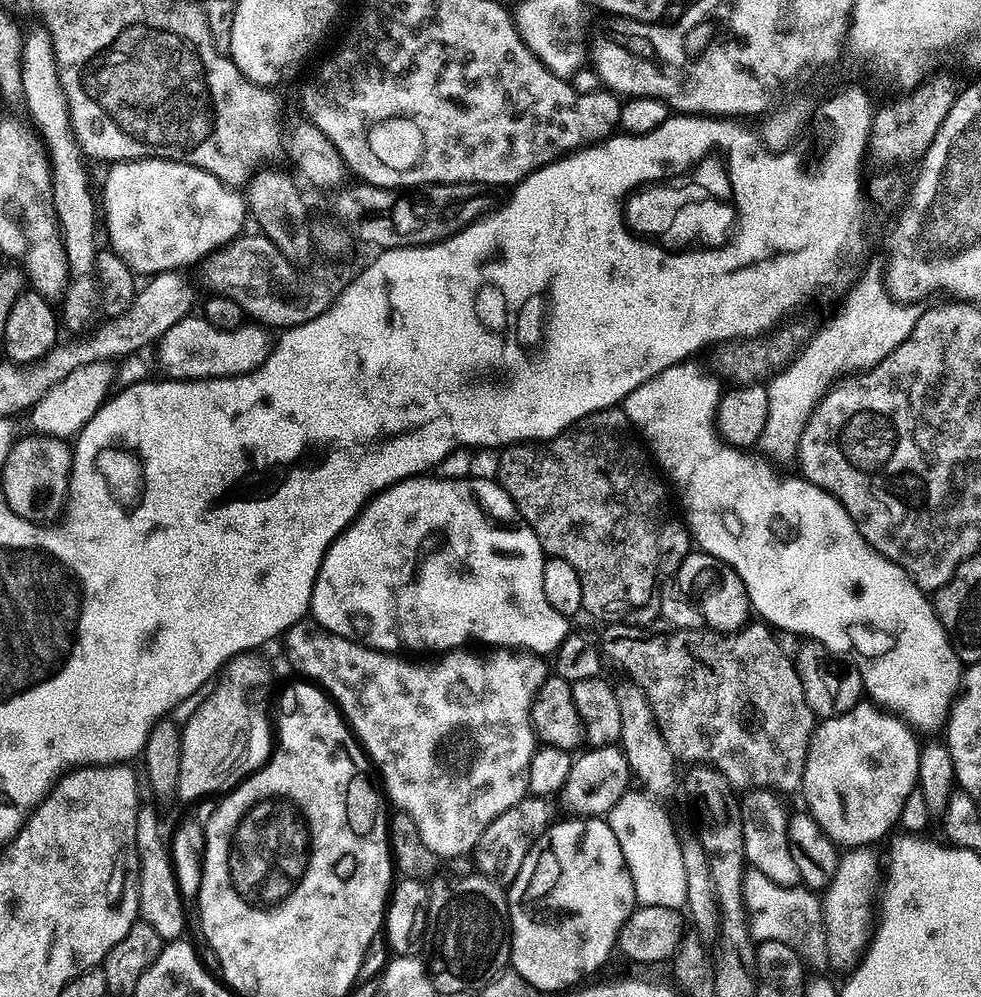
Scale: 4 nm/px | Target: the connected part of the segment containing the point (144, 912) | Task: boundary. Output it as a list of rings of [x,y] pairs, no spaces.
[[[148,806],[136,813],[136,849],[140,859],[139,919],[146,922],[166,942],[181,939],[185,935],[184,899],[180,896],[178,882],[172,865],[172,853],[166,832],[160,829],[160,816]]]

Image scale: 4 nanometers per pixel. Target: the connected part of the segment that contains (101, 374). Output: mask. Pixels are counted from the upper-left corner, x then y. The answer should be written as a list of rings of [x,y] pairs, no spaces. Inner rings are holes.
[[[99,360],[86,366],[78,366],[78,370],[66,374],[62,382],[54,385],[38,403],[32,405],[30,415],[32,415],[32,428],[36,431],[33,433],[44,438],[68,438],[66,436],[72,438],[79,434],[113,391],[116,370],[115,363]]]

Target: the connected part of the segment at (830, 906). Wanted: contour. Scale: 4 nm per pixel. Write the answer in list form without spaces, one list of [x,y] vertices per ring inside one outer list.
[[[868,846],[845,851],[834,878],[822,896],[826,960],[829,965],[832,963],[843,970],[851,969],[859,961],[870,936],[870,917],[874,912],[874,896],[868,893],[872,888],[872,851]]]

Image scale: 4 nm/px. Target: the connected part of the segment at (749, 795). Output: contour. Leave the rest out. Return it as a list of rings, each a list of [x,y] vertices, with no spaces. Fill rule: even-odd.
[[[771,787],[753,788],[743,793],[740,800],[740,814],[742,816],[742,838],[744,839],[744,859],[751,867],[758,869],[772,882],[778,882],[784,888],[795,888],[800,884],[798,866],[794,866],[794,854],[790,854],[790,842],[788,841],[789,809],[784,809],[784,804]]]

